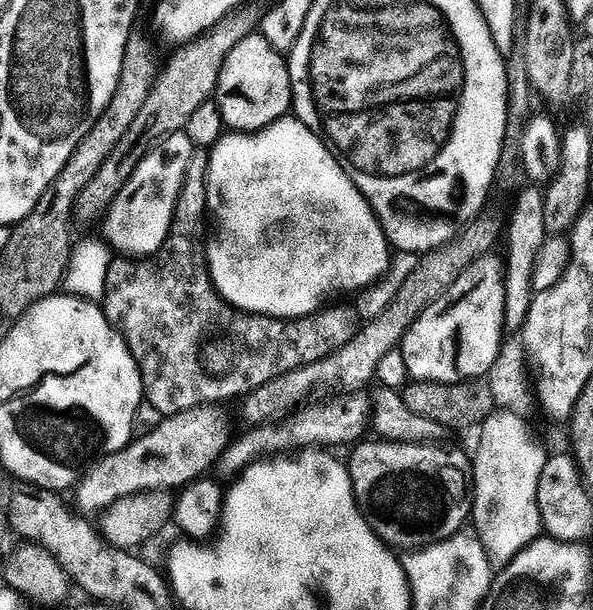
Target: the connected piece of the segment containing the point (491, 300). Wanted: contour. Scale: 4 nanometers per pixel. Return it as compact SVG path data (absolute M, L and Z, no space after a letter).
M490 255L471 263L455 282L450 282L450 289L444 297L423 311L401 342L399 350L406 360L408 376L414 382L434 385L459 385L488 378L507 337L505 309L508 310L510 305L506 289L506 262L501 257L497 258L497 255Z

